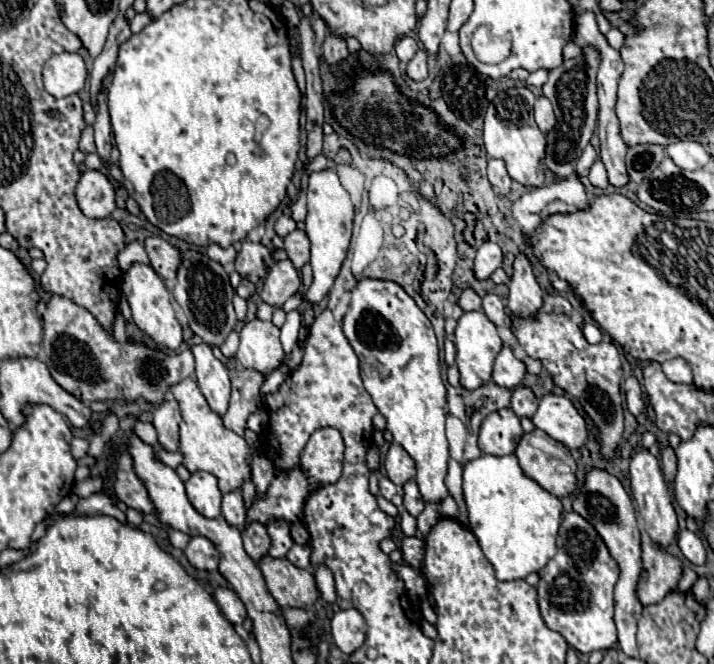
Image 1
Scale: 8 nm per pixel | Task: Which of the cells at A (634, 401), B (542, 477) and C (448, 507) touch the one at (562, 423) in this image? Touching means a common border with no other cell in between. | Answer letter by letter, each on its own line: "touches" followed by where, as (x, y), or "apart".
A: apart
B: touches (554, 439)
C: apart

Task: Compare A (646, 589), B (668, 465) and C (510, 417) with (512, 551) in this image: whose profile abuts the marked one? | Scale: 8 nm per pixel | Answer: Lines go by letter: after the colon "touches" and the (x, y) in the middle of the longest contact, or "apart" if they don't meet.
A: apart
B: apart
C: touches (497, 455)

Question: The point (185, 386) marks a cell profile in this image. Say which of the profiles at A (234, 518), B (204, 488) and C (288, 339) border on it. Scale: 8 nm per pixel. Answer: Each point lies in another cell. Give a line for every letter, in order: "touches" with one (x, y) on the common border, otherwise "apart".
A: touches (230, 491)
B: touches (214, 475)
C: apart

